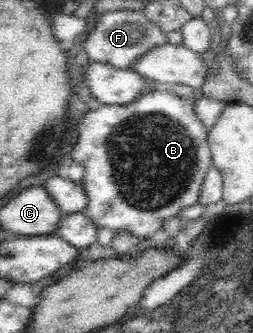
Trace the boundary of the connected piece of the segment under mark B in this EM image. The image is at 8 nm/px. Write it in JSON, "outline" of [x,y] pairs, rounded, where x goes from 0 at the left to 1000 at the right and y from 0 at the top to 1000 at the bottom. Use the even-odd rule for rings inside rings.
{"outline":[[[625,258],[577,267],[545,294],[494,315],[411,312],[387,330],[336,339],[304,360],[300,402],[308,423],[281,453],[281,474],[292,489],[308,489],[332,502],[332,526],[316,541],[316,559],[332,565],[340,583],[340,625],[320,637],[340,646],[383,682],[427,685],[447,697],[498,691],[526,700],[542,715],[593,715],[625,688],[636,688],[644,661],[660,652],[704,649],[708,637],[739,619],[767,622],[779,616],[783,580],[798,562],[798,550],[814,532],[814,520],[838,498],[834,456],[818,429],[818,390],[806,387],[798,366],[759,336],[751,297],[723,297],[696,285],[668,261]]]}

